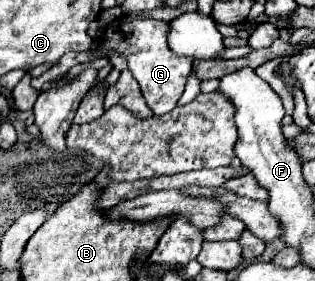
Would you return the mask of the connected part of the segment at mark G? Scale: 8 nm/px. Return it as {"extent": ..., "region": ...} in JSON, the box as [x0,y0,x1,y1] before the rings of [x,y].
{"extent":[31,16,192,116],"region":[[[126,16],[116,18],[116,20],[112,20],[106,26],[104,38],[100,38],[100,42],[96,44],[96,50],[64,54],[56,66],[52,66],[42,76],[31,80],[31,85],[36,90],[42,90],[42,86],[46,82],[60,78],[72,66],[76,66],[76,64],[88,64],[88,62],[94,62],[98,58],[108,58],[110,52],[116,52],[116,54],[120,54],[128,62],[128,70],[132,72],[132,76],[140,84],[140,90],[144,92],[144,100],[154,110],[154,114],[156,116],[166,114],[166,112],[174,110],[178,98],[184,92],[186,78],[188,78],[190,70],[192,70],[192,58],[172,54],[172,50],[166,44],[166,32],[168,32],[168,22],[162,22],[162,20],[154,20],[154,18],[132,18],[130,20]]]}

